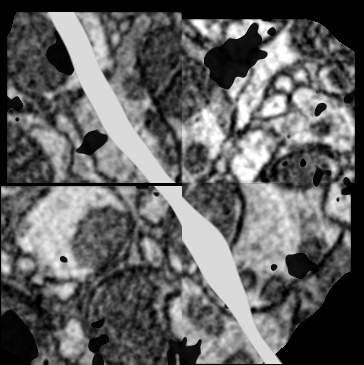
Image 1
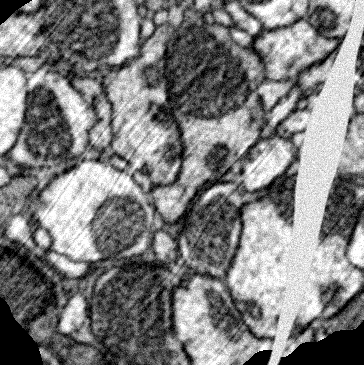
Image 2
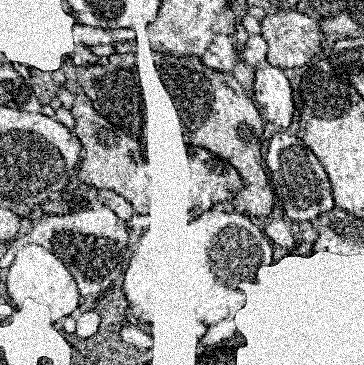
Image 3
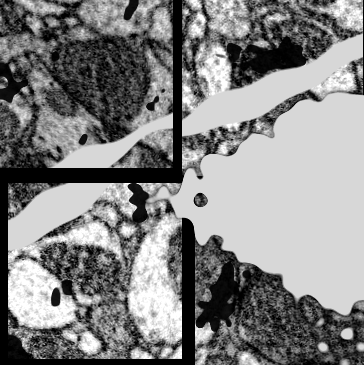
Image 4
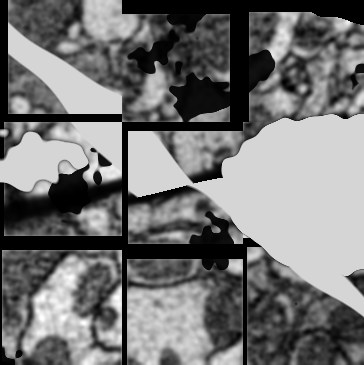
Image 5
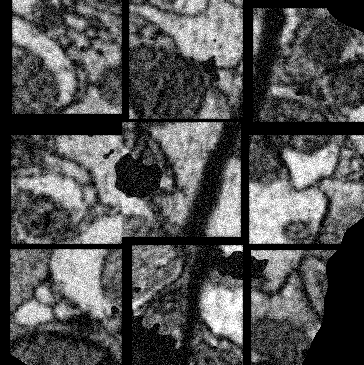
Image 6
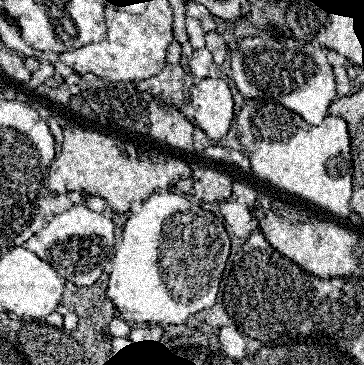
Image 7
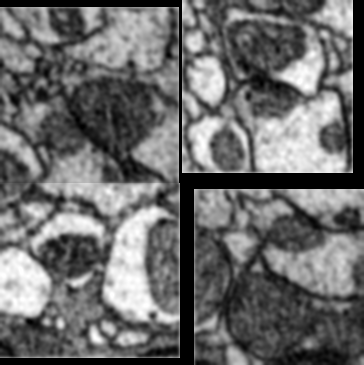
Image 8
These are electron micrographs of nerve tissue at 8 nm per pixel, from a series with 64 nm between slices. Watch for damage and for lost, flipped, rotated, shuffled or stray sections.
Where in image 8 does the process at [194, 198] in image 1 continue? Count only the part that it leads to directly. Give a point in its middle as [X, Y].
[222, 146]

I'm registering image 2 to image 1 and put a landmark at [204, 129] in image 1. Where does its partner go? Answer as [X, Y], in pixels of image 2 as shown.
[235, 130]

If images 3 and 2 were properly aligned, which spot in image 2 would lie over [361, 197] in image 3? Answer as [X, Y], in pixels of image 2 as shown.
[247, 290]

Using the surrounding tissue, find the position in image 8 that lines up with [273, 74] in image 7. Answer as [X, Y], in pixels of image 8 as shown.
[267, 51]

